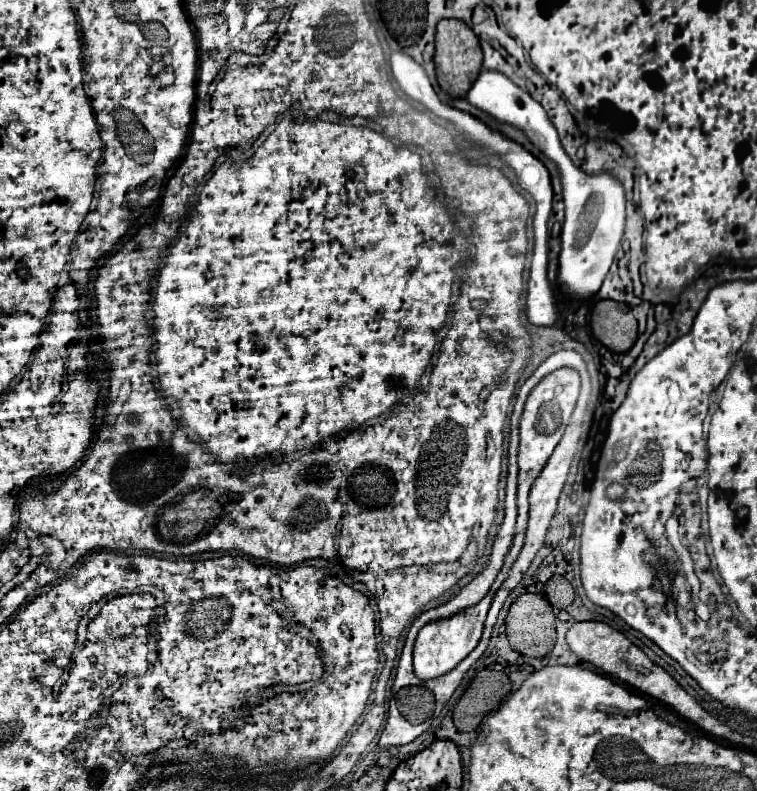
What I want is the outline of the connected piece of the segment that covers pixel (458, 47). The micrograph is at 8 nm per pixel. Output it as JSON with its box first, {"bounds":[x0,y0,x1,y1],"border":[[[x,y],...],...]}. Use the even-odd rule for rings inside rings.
{"bounds":[434,19,482,97],"border":[[[440,19],[436,25],[434,35],[434,63],[436,63],[436,77],[444,91],[452,97],[464,97],[468,85],[472,85],[472,77],[482,67],[482,49],[474,31],[460,19]]]}

